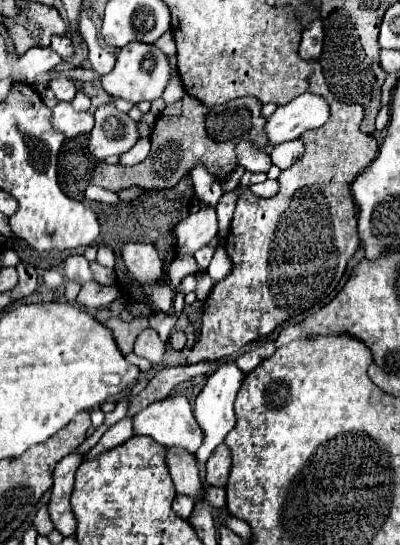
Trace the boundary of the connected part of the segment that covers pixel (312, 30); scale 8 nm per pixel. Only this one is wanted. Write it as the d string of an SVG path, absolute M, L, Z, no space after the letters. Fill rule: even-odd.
M314 21L308 25L308 29L302 33L302 41L300 41L300 57L304 61L316 61L322 53L322 21Z

